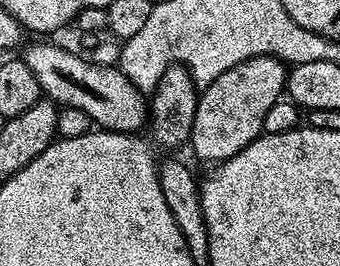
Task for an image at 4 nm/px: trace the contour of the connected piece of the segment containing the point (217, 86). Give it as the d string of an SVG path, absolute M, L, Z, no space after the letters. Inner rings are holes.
M253 57L249 61L241 61L241 65L233 65L233 69L225 69L217 81L213 81L207 87L199 91L199 104L197 113L193 117L193 129L189 147L195 150L195 155L203 163L218 165L225 162L229 157L241 153L254 139L264 134L263 122L265 113L273 109L275 102L284 98L287 86L288 64L282 63L280 59L265 57Z

